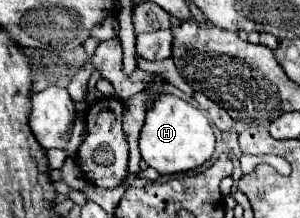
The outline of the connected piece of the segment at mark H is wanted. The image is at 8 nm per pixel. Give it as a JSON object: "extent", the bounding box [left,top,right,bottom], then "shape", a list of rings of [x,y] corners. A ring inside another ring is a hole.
{"extent":[140,94,214,174],"shape":[[[160,94],[160,98],[152,102],[152,110],[146,110],[146,120],[140,130],[140,154],[142,160],[160,174],[176,174],[198,168],[214,154],[212,126],[206,114],[190,102],[172,94]]]}

